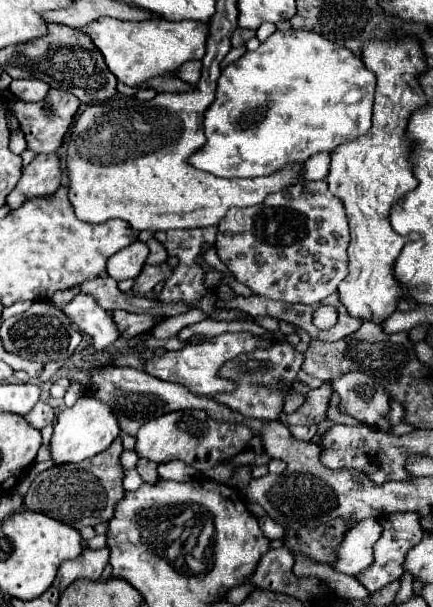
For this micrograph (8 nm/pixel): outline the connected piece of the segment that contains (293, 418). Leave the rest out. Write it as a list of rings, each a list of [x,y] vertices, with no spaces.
[[[326,383],[318,389],[312,389],[312,395],[308,395],[308,401],[296,409],[294,413],[286,415],[280,413],[278,421],[284,425],[316,425],[326,419],[326,409],[328,409],[328,399],[332,395],[332,385]]]

